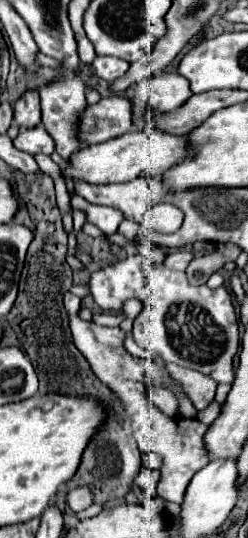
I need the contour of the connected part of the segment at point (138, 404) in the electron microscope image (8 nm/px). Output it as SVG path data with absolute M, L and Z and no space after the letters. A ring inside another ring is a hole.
M66 294L66 310L70 312L70 330L76 348L84 354L84 358L90 362L96 378L106 384L122 402L130 422L132 422L132 434L144 454L154 452L162 458L162 468L160 468L160 484L158 484L158 496L168 502L182 502L182 496L186 492L186 486L190 484L192 476L204 468L210 460L204 452L202 436L208 430L204 428L202 422L198 420L186 420L186 418L168 418L162 414L146 396L150 380L146 378L144 372L144 360L138 356L132 356L124 348L124 338L126 332L122 328L108 328L108 326L98 326L94 322L84 322L78 316L81 299L74 294Z

